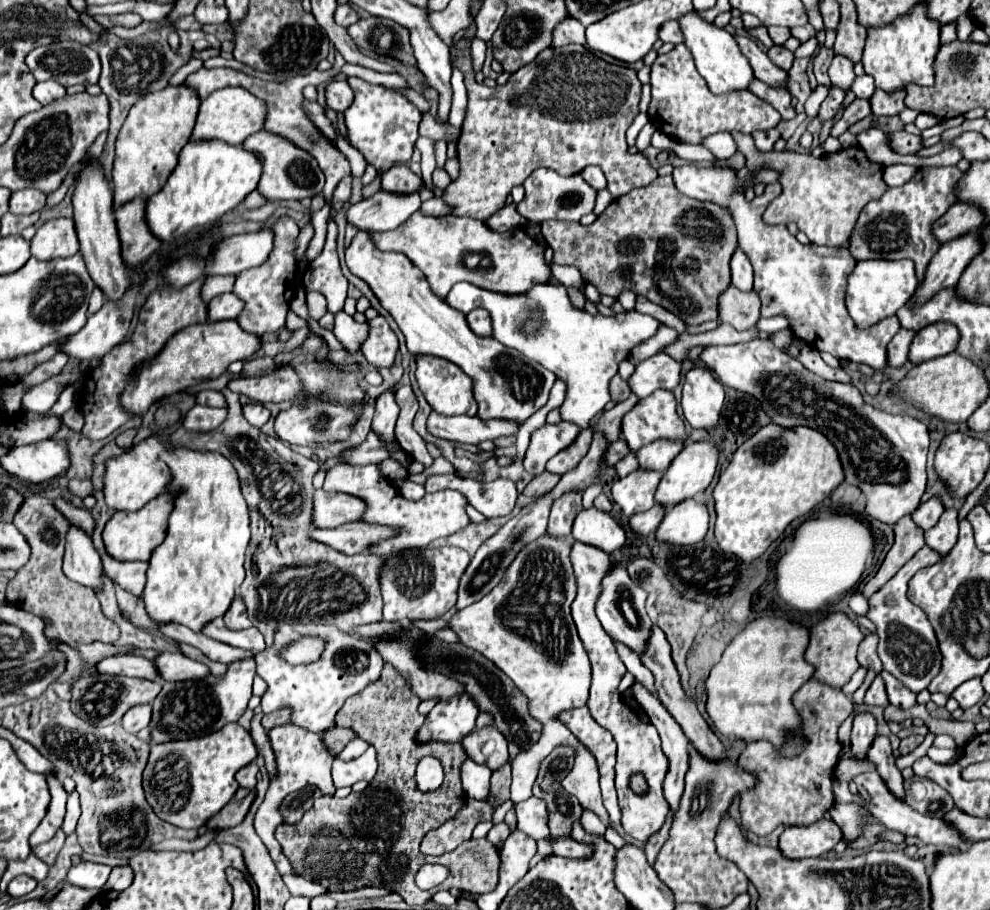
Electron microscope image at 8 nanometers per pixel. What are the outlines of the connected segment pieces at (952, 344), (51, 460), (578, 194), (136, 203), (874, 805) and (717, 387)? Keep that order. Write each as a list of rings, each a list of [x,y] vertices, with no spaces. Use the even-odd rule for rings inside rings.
[[[937,321],[937,323],[923,327],[915,335],[915,339],[911,343],[909,359],[915,365],[921,361],[929,361],[929,359],[935,359],[935,357],[955,351],[957,343],[959,343],[957,327],[949,321]]]
[[[47,439],[41,443],[11,447],[1,459],[1,467],[29,483],[43,483],[69,467],[69,451],[65,441]]]
[[[535,169],[523,183],[525,197],[521,203],[517,203],[517,213],[533,223],[543,223],[545,219],[557,219],[557,221],[579,221],[583,215],[591,213],[595,207],[597,193],[581,179],[581,175],[563,177],[555,173],[553,169]]]
[[[137,197],[129,203],[121,205],[115,211],[117,227],[119,227],[119,239],[121,239],[121,251],[127,265],[135,265],[141,261],[147,261],[153,253],[161,249],[161,239],[157,239],[147,225],[145,219],[145,199]]]
[[[861,773],[861,775],[853,777],[853,781],[855,781],[855,785],[857,785],[859,795],[861,795],[863,801],[865,801],[867,811],[869,811],[879,823],[883,823],[887,829],[899,831],[899,833],[903,833],[903,835],[915,835],[915,837],[919,837],[919,839],[925,841],[925,843],[943,843],[943,845],[957,847],[957,849],[965,849],[965,847],[967,847],[965,841],[963,841],[963,837],[961,837],[949,823],[945,823],[943,819],[933,819],[933,817],[919,815],[919,813],[913,811],[905,801],[899,801],[897,797],[893,797],[877,773]]]
[[[695,365],[683,381],[681,407],[693,429],[711,429],[719,421],[725,391],[707,367]]]

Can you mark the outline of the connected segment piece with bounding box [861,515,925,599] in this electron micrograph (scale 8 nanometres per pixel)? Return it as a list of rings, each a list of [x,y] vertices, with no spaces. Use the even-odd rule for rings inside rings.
[[[909,515],[905,519],[901,519],[895,525],[895,543],[893,543],[893,547],[889,549],[889,553],[887,553],[881,569],[877,571],[877,575],[871,581],[865,583],[861,595],[869,599],[873,593],[877,593],[879,587],[885,585],[903,567],[903,563],[907,563],[923,545],[925,545],[923,531],[911,521]]]

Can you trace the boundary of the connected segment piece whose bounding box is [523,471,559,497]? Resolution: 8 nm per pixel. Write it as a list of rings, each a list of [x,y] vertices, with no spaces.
[[[545,471],[545,473],[537,475],[537,477],[525,487],[523,495],[527,495],[527,497],[541,497],[541,495],[549,493],[549,491],[557,485],[557,481],[559,481],[557,475],[551,475],[551,473]]]

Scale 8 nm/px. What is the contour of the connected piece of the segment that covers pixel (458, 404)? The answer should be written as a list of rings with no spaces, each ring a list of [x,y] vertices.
[[[417,357],[417,383],[433,411],[441,415],[477,415],[477,401],[473,399],[471,379],[453,363],[437,357]]]

